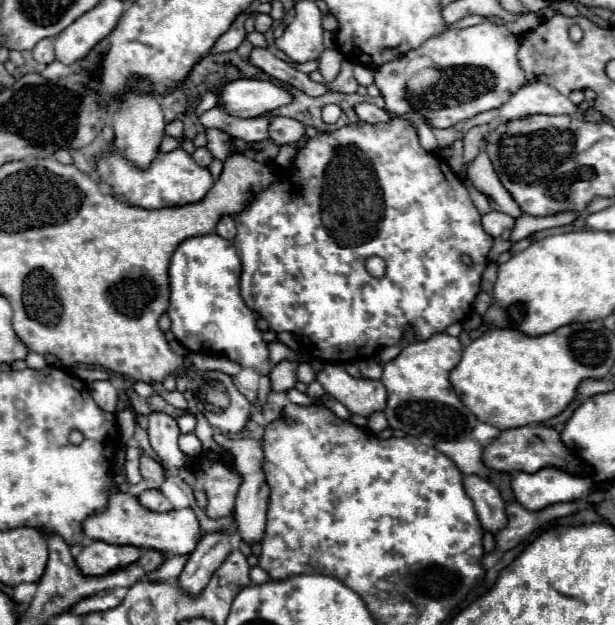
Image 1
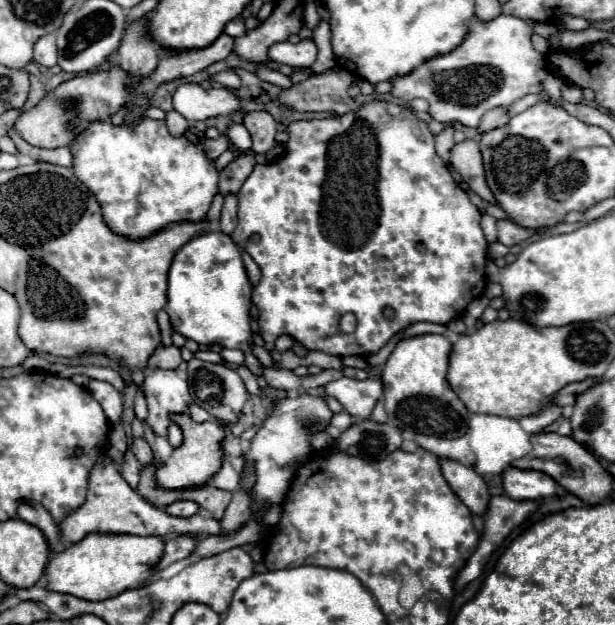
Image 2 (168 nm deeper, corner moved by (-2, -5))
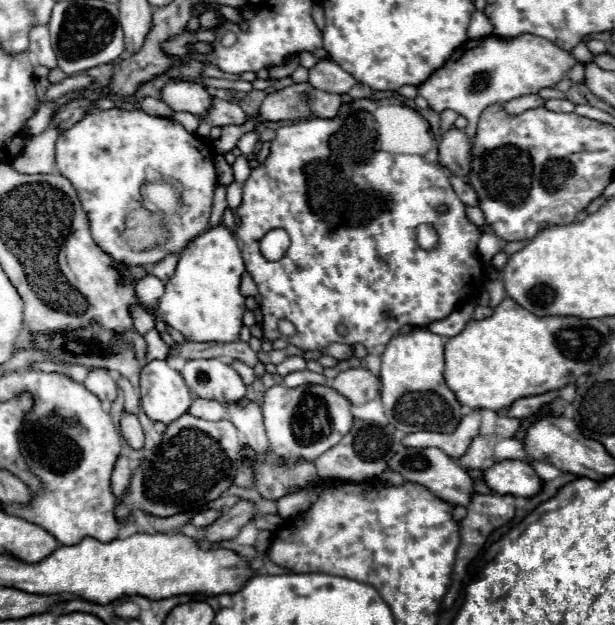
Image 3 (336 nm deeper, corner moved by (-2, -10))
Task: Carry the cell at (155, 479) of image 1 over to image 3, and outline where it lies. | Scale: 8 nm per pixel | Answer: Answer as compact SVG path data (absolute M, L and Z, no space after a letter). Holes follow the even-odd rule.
M122 412L120 432L122 432L126 444L132 446L134 450L140 450L140 448L144 446L144 432L142 432L142 426L140 426L136 414L132 414L132 412Z

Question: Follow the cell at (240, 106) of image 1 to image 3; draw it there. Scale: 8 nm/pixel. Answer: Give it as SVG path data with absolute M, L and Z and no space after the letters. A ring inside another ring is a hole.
M178 82L178 84L166 84L162 88L162 100L172 110L204 116L204 112L208 112L210 94L206 92L204 86L196 82Z

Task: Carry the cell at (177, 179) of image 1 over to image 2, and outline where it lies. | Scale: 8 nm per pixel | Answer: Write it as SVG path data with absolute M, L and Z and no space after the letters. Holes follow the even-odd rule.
M142 119L134 129L120 125L112 127L110 121L92 123L80 139L72 145L74 171L76 177L100 199L104 221L118 235L128 235L130 239L140 239L140 235L152 235L156 227L166 227L174 221L200 221L206 217L214 195L218 193L218 171L214 161L210 161L200 145L190 143L186 137L172 137L162 121ZM138 183L144 187L138 191Z

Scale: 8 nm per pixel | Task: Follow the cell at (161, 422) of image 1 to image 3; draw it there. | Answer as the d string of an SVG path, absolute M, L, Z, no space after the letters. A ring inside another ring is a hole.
M152 360L144 366L140 374L140 392L140 404L146 416L164 424L180 418L192 402L184 378L172 370L166 360Z

